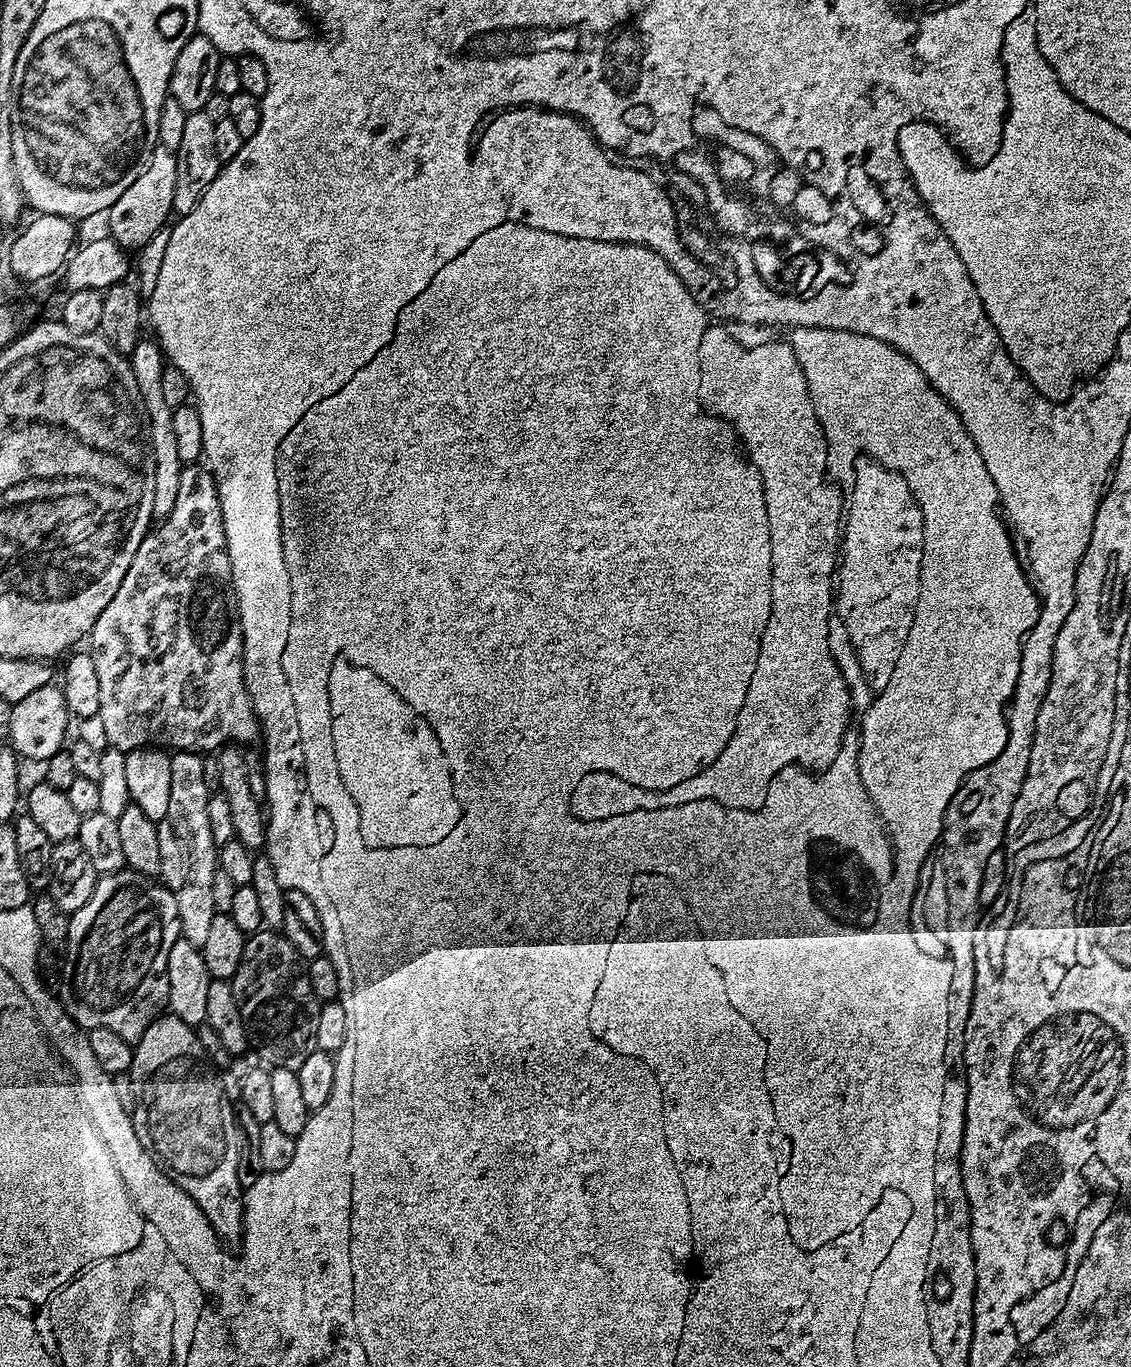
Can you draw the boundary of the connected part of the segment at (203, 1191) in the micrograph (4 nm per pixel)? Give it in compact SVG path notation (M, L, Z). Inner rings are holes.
M171 1014L153 1020L135 1045L132 1068L144 1068L144 1084L142 1080L138 1096L148 1127L146 1140L157 1161L203 1212L243 1213L245 1193L238 1182L240 1128L236 1125L236 1108L225 1096L221 1073L199 1044L193 1025Z

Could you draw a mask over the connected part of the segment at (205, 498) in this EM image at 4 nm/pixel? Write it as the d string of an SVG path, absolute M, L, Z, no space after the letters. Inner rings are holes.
M200 466L181 467L182 498L178 499L184 500L184 504L180 502L172 524L162 530L168 548L166 552L174 556L172 562L180 564L184 574L174 576L174 582L170 582L166 574L152 572L158 564L136 568L134 562L130 562L122 586L118 586L114 598L110 598L106 610L98 614L90 633L90 651L98 673L99 718L109 745L117 752L127 754L135 748L163 746L168 750L195 749L201 754L211 753L210 742L204 740L200 728L204 728L204 724L208 724L218 712L224 716L224 722L220 722L220 736L225 742L245 746L255 740L257 743L262 736L254 706L246 704L244 696L240 698L236 692L228 698L230 692L226 692L228 684L224 684L225 669L212 664L197 651L184 617L189 578L196 576L212 560L211 556L218 558L226 550L216 483L207 467L196 467Z

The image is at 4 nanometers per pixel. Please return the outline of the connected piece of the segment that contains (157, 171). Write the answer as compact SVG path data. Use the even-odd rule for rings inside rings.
M157 147L152 157L148 159L148 165L142 170L142 174L138 174L138 178L134 182L134 186L130 186L130 190L126 190L126 194L122 194L122 198L118 198L118 202L114 202L114 206L108 209L106 219L108 219L108 228L111 239L115 240L121 248L125 250L139 250L144 244L150 242L154 238L154 234L159 232L160 228L165 227L169 223L168 216L173 215L172 203L174 202L174 178L176 177L176 153L168 151L164 147Z

